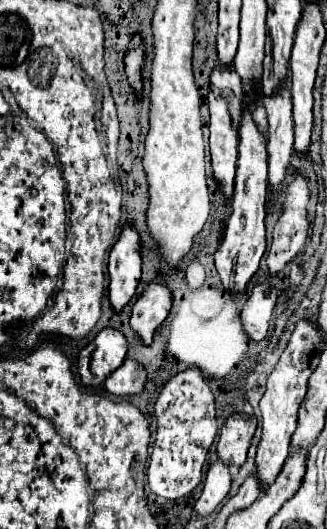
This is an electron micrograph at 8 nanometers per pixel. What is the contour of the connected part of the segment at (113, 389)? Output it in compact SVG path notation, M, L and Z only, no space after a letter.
M126 358L124 364L106 378L104 388L108 394L114 396L140 394L146 388L146 370L134 358Z

